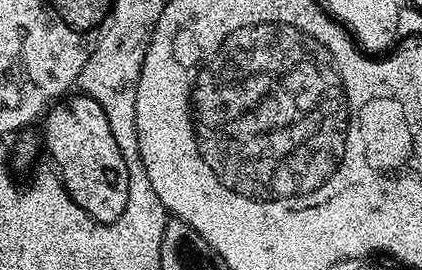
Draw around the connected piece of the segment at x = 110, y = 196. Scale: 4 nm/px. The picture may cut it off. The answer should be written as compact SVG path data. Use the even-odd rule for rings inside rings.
M71 94L62 102L56 103L46 113L47 120L47 152L55 159L57 169L64 188L98 224L112 224L127 209L129 202L129 170L125 170L125 158L121 158L121 149L113 139L113 130L109 130L109 118L105 118L105 110L93 102L93 98L82 94Z

